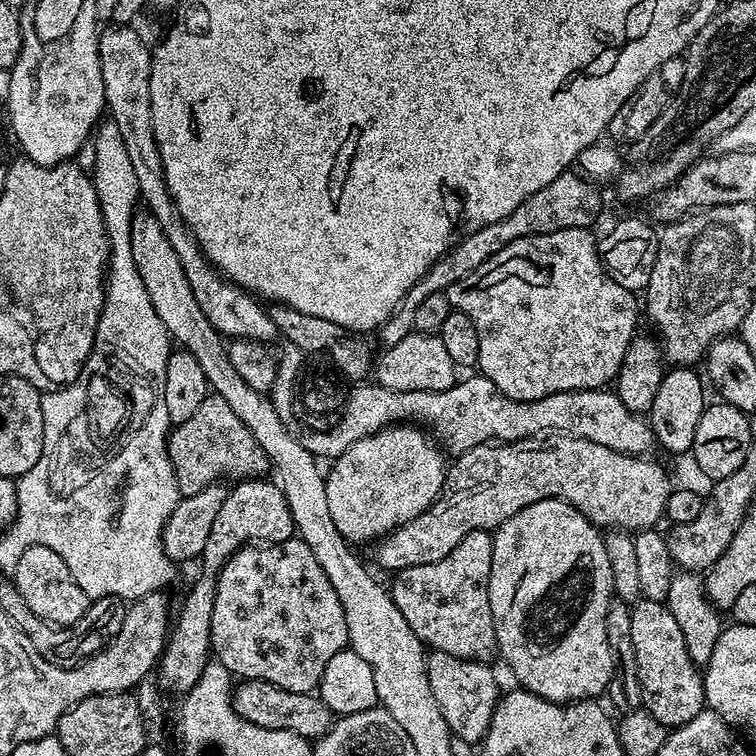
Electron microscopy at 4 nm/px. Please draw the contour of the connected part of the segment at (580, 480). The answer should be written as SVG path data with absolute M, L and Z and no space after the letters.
M563 434L479 444L451 461L444 473L444 485L439 498L425 512L401 528L395 528L375 545L376 560L382 567L391 570L438 562L446 558L446 554L450 554L450 550L454 550L454 546L458 546L466 534L477 530L494 530L506 522L506 518L514 518L518 510L539 500L565 500L601 530L651 528L659 525L659 520L662 520L674 484L668 481L662 465L648 459L652 458L647 455L631 456L629 452L619 452L610 446L600 446L598 442L579 440L576 436Z

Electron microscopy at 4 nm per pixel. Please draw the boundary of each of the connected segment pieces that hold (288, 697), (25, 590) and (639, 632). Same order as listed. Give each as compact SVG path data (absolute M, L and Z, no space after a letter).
M261 680L237 683L232 693L231 705L242 719L254 722L254 726L262 726L266 730L293 732L309 742L315 742L326 735L334 719L334 713L321 702L319 695L282 690L282 686L274 686Z
M37 544L30 546L22 558L16 560L15 572L14 583L18 594L22 594L22 598L26 598L26 606L30 606L30 610L34 610L34 614L38 614L38 618L48 624L76 624L86 614L90 597L82 590L82 586L78 586L78 582L74 582L74 574L70 574L66 562L62 562L54 550Z
M641 598L639 602L631 605L632 617L630 618L630 635L634 642L634 658L638 662L638 682L640 683L640 699L642 701L643 711L649 712L654 718L658 718L658 722L662 722L665 728L675 730L680 725L690 722L690 718L694 718L698 713L705 711L704 703L704 677L701 669L690 658L690 650L686 650L686 642L682 638L682 629L678 626L678 621L674 619L674 614L670 614L667 603L658 600L645 600Z

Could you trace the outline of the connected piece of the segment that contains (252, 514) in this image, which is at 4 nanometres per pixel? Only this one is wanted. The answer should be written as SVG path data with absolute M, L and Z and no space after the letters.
M253 478L239 481L230 492L230 506L218 514L217 524L208 539L208 547L204 549L202 563L204 573L192 584L184 606L180 610L180 618L175 619L164 652L160 655L158 676L159 687L168 692L183 694L189 692L202 678L204 667L210 663L212 643L210 642L210 618L214 618L214 594L216 593L216 577L224 567L228 557L238 549L253 542L279 542L293 539L296 523L290 514L290 506L282 494L279 483L268 478Z

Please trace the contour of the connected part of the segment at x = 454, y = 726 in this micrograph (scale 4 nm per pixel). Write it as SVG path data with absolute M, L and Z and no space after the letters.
M435 650L429 651L426 659L430 690L434 690L434 699L438 701L438 710L442 710L442 718L446 718L446 726L453 736L474 746L479 745L490 726L492 715L496 713L496 701L502 695L502 688L496 685L496 676L491 672L491 667L477 660L454 658Z

